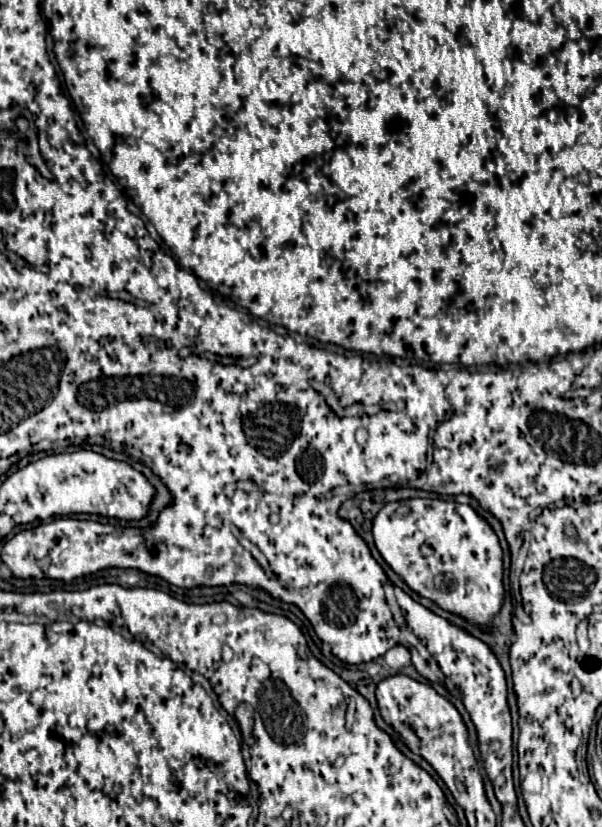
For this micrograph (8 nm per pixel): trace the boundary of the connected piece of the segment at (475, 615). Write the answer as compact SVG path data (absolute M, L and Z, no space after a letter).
M411 498L389 502L375 516L375 546L383 560L405 580L417 594L437 602L443 610L463 616L467 622L489 630L493 616L503 604L503 552L493 528L471 506L439 498Z

